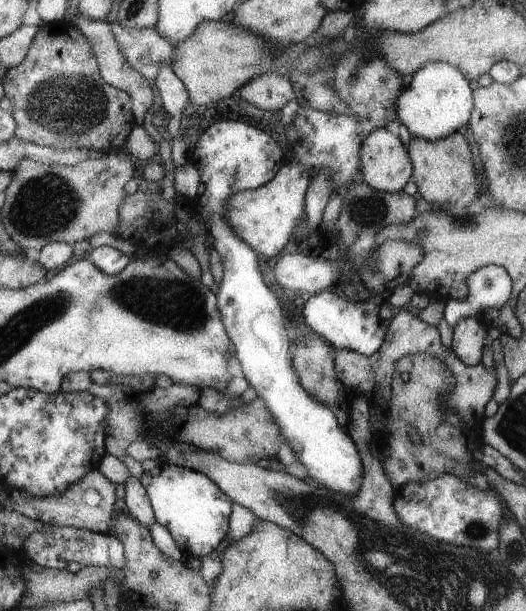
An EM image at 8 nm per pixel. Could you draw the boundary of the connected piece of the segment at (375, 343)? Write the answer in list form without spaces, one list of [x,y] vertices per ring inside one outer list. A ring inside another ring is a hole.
[[[324,290],[309,298],[302,315],[305,323],[336,350],[349,349],[369,356],[378,352],[383,345],[388,326],[394,317],[393,305],[389,302],[388,295],[389,293],[378,293],[372,301],[354,303],[338,296],[334,291]]]

